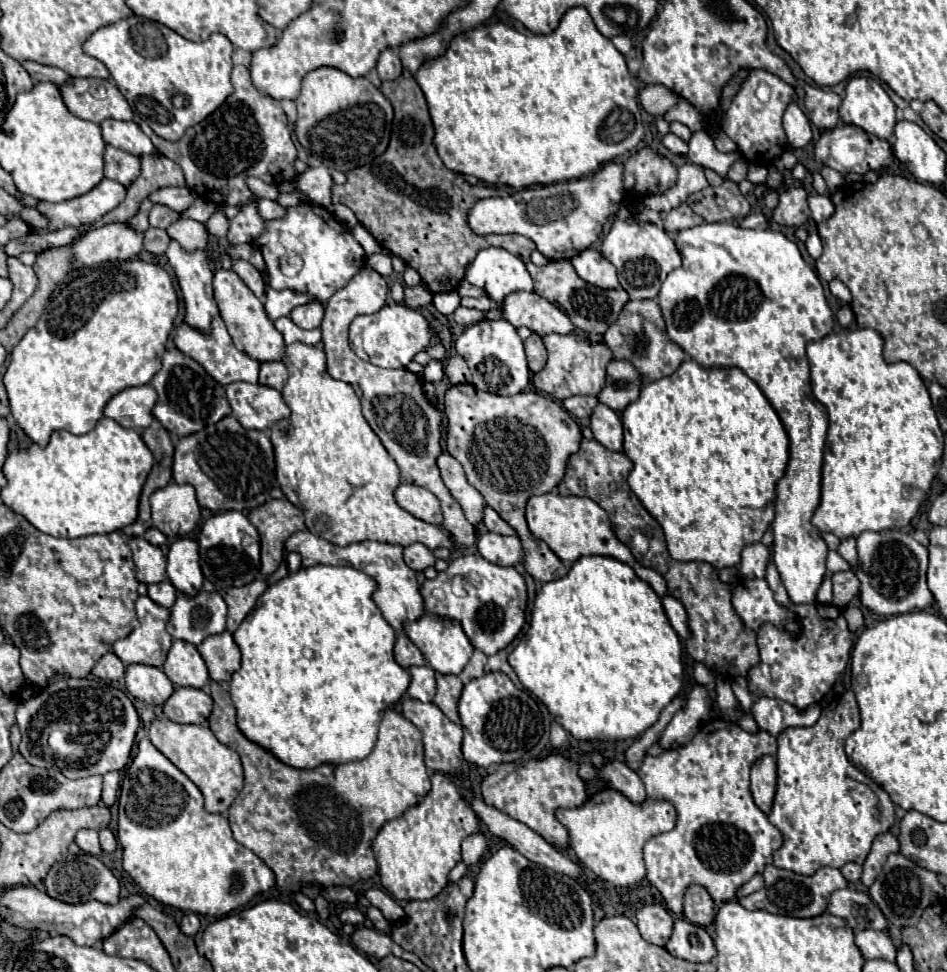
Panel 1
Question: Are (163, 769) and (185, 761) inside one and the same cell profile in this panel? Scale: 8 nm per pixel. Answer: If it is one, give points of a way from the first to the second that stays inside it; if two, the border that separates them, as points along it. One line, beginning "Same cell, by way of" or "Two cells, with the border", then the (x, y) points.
Two cells, with the border (145, 734), (152, 742), (152, 745), (178, 767), (184, 775), (187, 775), (192, 780), (192, 783), (200, 789), (204, 796), (204, 809), (207, 812)

